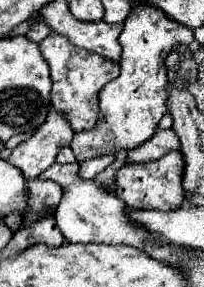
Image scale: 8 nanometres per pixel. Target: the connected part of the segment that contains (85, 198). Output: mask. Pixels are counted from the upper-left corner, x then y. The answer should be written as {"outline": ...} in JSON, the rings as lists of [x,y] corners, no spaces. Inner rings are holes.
{"outline":[[[54,163],[50,165],[50,169],[42,173],[42,177],[48,177],[62,187],[62,199],[56,209],[56,223],[68,243],[90,243],[90,241],[124,243],[134,247],[146,247],[148,253],[152,253],[154,257],[162,257],[162,255],[168,259],[172,257],[172,253],[164,249],[168,241],[162,241],[152,233],[146,233],[146,229],[142,231],[142,229],[134,229],[134,225],[126,225],[126,219],[122,217],[122,209],[126,209],[126,203],[122,199],[118,199],[112,191],[104,189],[94,179],[82,179],[78,173],[80,173],[78,163],[70,163],[70,165]],[[146,239],[152,239],[154,245],[146,245],[144,243]]]}

